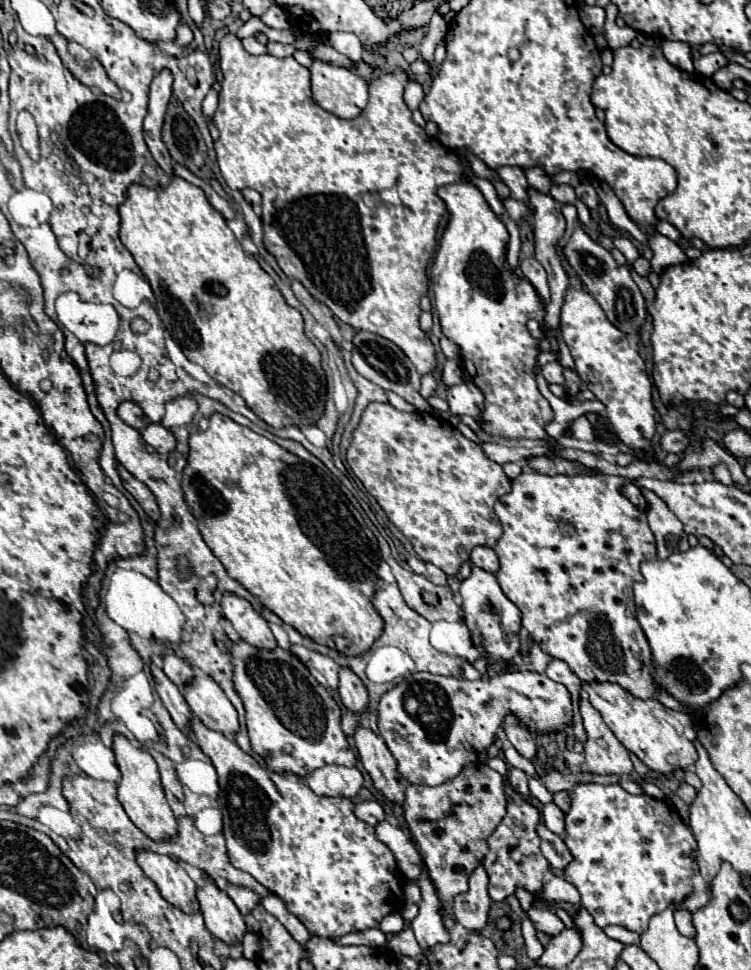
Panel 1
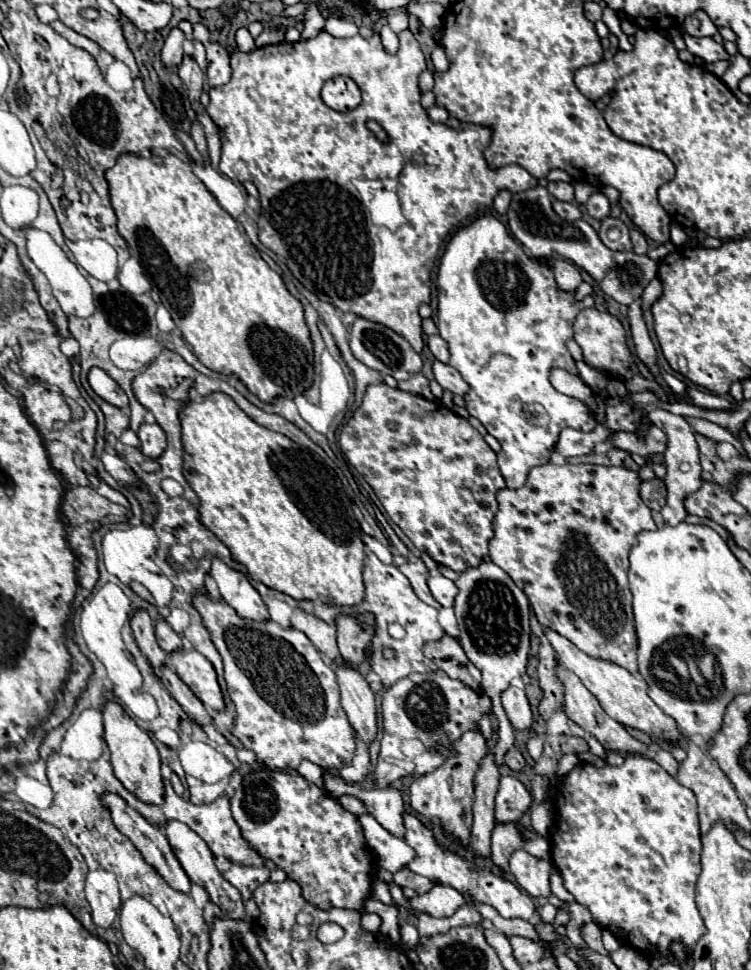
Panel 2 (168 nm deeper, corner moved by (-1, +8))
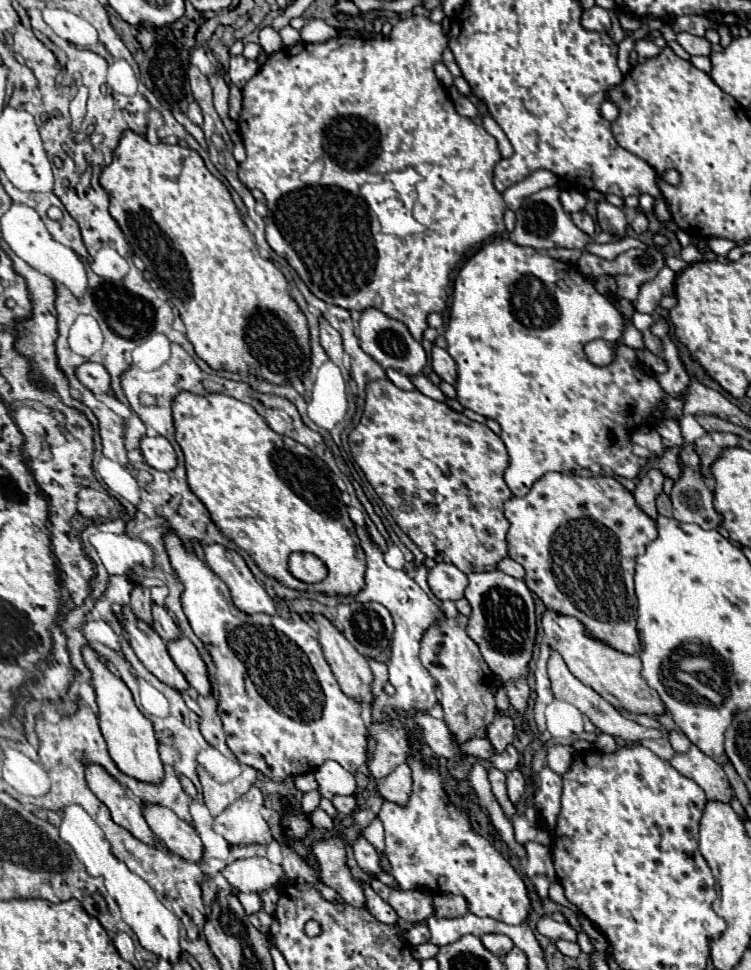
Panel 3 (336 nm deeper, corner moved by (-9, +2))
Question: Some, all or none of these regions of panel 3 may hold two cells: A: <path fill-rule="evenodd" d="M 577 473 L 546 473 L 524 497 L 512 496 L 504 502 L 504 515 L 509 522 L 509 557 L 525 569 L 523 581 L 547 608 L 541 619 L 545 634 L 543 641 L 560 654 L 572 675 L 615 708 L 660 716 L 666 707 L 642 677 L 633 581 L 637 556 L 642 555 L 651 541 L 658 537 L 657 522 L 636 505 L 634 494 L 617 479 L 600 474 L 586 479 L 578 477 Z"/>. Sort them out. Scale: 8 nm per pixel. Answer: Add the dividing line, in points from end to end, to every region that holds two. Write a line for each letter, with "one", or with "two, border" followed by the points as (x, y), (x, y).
A: two, border (547, 609), (575, 616), (590, 635), (621, 652), (637, 653)

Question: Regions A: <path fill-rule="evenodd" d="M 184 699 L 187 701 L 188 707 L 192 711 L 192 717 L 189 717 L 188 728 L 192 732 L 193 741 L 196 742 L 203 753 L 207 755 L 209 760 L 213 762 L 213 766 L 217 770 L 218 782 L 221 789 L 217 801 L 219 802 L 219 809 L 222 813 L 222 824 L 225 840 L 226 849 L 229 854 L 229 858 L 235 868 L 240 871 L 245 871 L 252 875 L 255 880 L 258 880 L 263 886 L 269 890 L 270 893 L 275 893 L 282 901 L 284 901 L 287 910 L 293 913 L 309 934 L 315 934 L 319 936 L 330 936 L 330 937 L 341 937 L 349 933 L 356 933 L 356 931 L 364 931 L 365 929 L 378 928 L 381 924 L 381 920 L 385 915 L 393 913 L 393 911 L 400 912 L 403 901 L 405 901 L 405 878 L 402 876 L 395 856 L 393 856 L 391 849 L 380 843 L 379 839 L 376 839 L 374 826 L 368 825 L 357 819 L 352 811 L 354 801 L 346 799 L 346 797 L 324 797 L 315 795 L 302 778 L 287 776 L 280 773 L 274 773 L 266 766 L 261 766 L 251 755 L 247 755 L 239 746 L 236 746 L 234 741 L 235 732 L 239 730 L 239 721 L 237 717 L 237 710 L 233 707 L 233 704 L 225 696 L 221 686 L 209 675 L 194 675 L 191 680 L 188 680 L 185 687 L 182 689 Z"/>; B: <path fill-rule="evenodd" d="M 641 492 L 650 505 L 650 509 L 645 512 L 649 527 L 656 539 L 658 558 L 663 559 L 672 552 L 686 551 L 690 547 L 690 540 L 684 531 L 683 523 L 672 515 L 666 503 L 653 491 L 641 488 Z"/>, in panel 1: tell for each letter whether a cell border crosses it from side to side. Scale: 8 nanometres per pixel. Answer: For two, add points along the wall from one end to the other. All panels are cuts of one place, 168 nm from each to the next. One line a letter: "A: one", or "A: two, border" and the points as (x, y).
A: two, border (192, 716), (196, 715), (207, 726), (222, 732), (233, 740)
B: one

